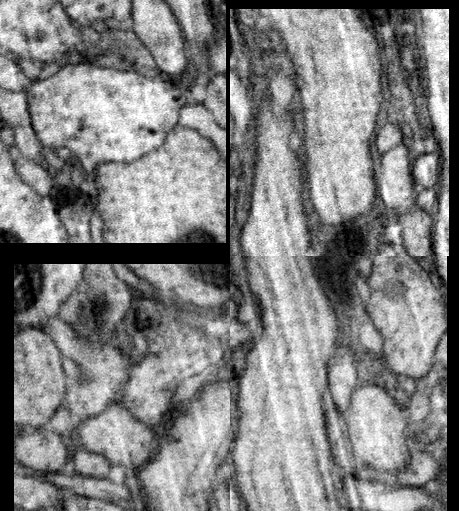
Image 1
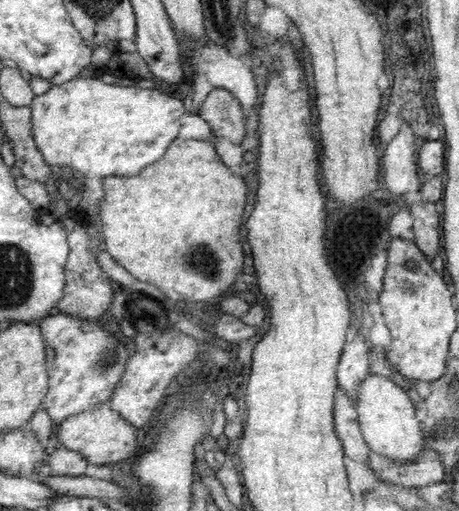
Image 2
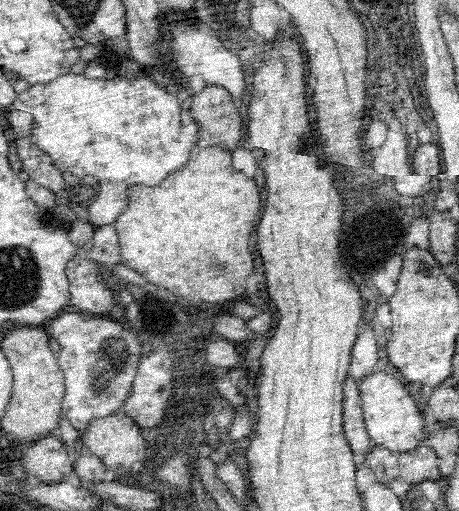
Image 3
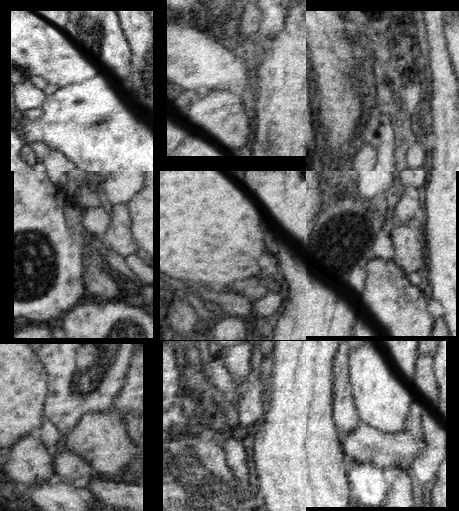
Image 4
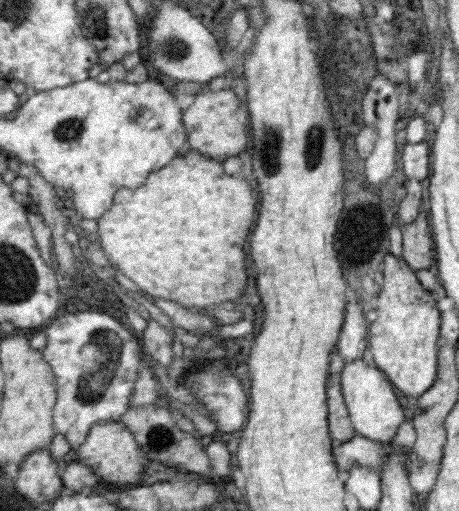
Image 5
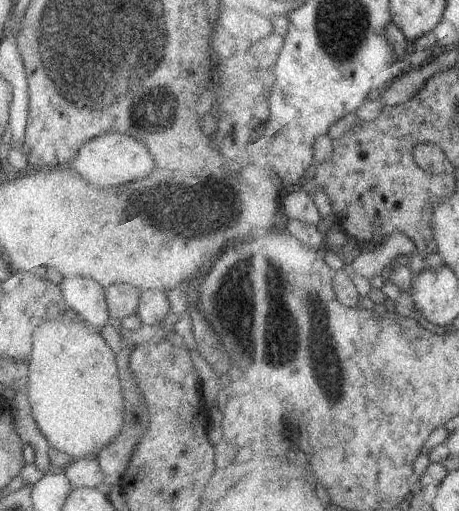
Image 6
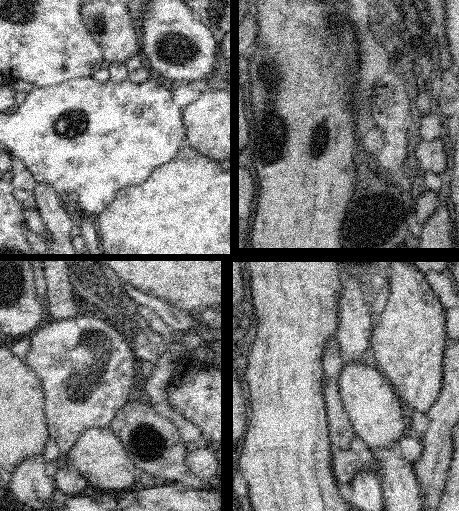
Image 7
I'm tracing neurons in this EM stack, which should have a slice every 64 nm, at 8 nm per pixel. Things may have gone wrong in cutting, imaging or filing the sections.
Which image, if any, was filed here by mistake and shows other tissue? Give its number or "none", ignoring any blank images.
6

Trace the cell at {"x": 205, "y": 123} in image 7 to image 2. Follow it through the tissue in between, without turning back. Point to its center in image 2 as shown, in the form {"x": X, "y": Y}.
{"x": 229, "y": 117}

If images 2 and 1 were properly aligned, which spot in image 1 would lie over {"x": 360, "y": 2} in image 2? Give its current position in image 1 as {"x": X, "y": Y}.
{"x": 351, "y": 15}

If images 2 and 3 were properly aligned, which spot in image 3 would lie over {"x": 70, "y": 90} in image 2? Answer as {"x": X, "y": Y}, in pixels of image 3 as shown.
{"x": 56, "y": 88}

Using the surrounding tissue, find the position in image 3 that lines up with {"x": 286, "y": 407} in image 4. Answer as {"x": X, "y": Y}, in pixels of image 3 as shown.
{"x": 275, "y": 422}

